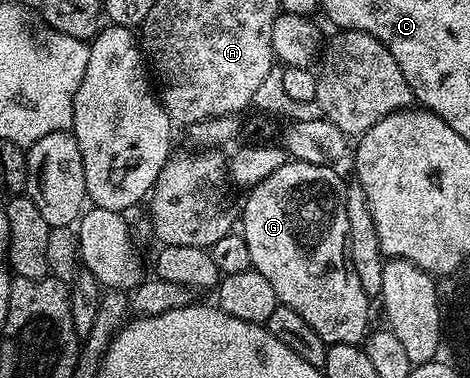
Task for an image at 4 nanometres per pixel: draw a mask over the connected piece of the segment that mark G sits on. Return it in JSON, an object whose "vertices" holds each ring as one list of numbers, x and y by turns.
{"vertices":[[287,161,270,173,261,183,247,193,248,200,242,203,242,234,250,248,252,270,262,273,274,289,277,300,283,306,294,309,318,337,329,345,334,343,359,344,369,334,368,303,370,296,362,289,358,273,348,257,348,222,346,221,345,180,340,180,335,166,306,164]]}

